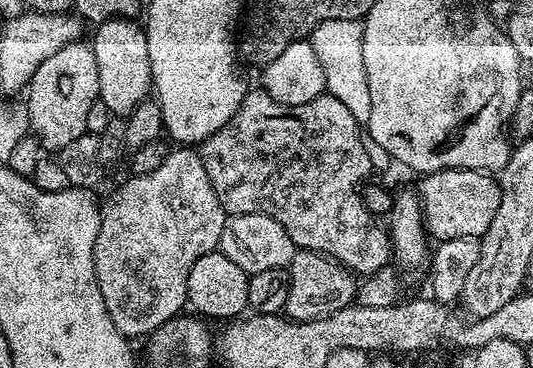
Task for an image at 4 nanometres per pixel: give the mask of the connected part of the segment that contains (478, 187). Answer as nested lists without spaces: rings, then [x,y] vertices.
[[[447,169],[428,172],[422,179],[425,180],[421,183],[421,191],[419,190],[421,214],[425,216],[426,232],[434,240],[451,237],[480,239],[487,233],[501,200],[501,184],[492,174]]]

